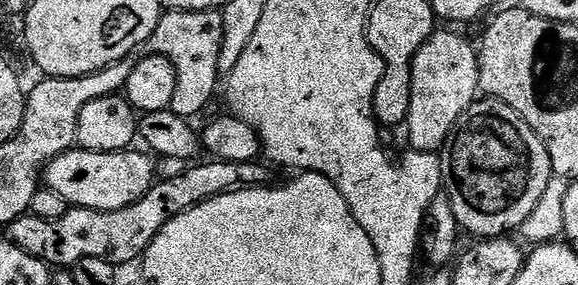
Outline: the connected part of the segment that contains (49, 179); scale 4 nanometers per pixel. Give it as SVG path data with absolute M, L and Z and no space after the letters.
M83 149L64 151L43 168L43 186L54 189L54 193L59 193L61 197L66 197L66 201L73 207L99 211L126 209L126 205L137 203L158 179L158 167L153 156L143 150L136 150L114 153L98 153Z

